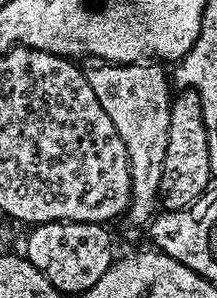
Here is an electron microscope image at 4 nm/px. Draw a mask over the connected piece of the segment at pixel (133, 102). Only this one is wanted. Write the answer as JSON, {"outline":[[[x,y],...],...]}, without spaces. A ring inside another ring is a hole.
{"outline":[[[140,63],[138,65],[96,64],[96,69],[86,70],[89,87],[97,95],[97,103],[105,107],[129,159],[131,176],[131,201],[125,214],[135,225],[146,226],[157,212],[157,202],[163,188],[165,155],[171,138],[171,103],[173,100],[169,73],[159,63]],[[168,79],[168,82],[167,82]],[[156,205],[156,206],[155,206]]]}

